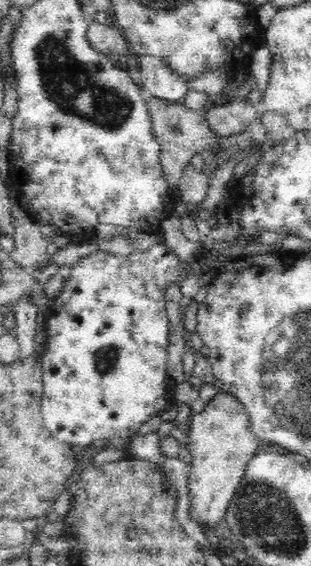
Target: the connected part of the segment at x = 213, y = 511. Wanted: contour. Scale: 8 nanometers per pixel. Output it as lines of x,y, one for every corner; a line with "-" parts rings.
227,392
217,393
201,414
192,414
187,445
191,454
188,514
204,534
205,530
217,530
219,534
219,528
226,523
235,491
245,476
248,462
262,443
250,426
243,405

